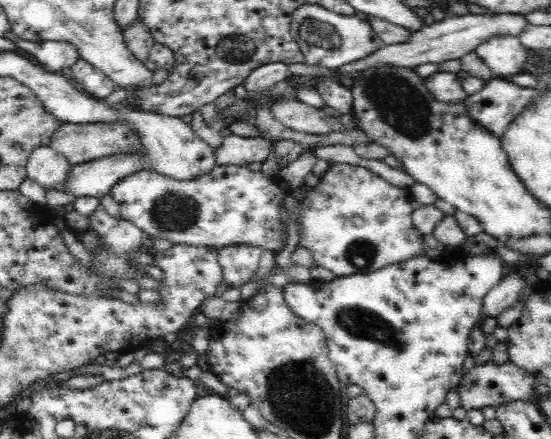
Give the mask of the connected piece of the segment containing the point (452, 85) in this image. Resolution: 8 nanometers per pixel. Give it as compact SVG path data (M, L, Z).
M440 71L423 78L424 87L428 89L428 93L444 103L465 101L469 95L464 92L462 81L463 78L458 77L457 73Z

